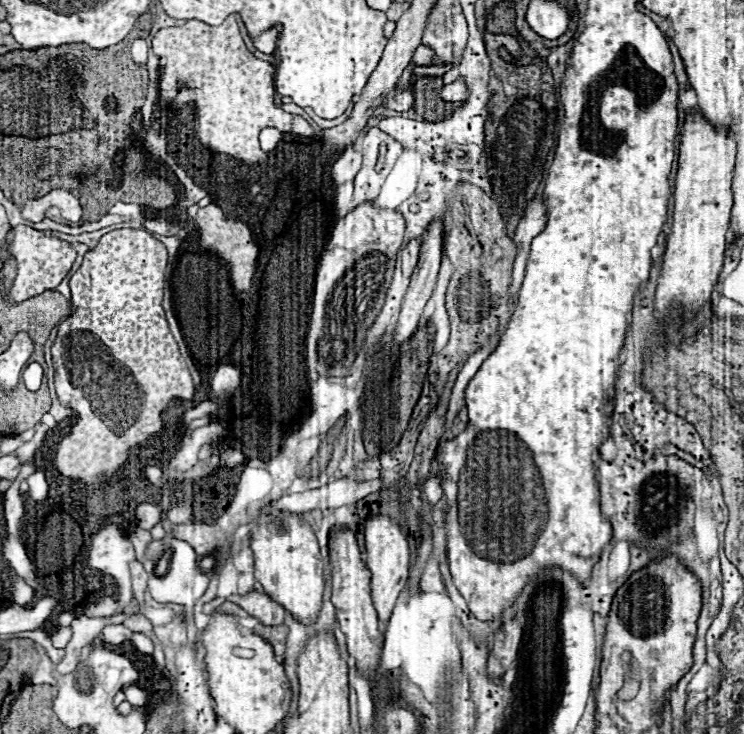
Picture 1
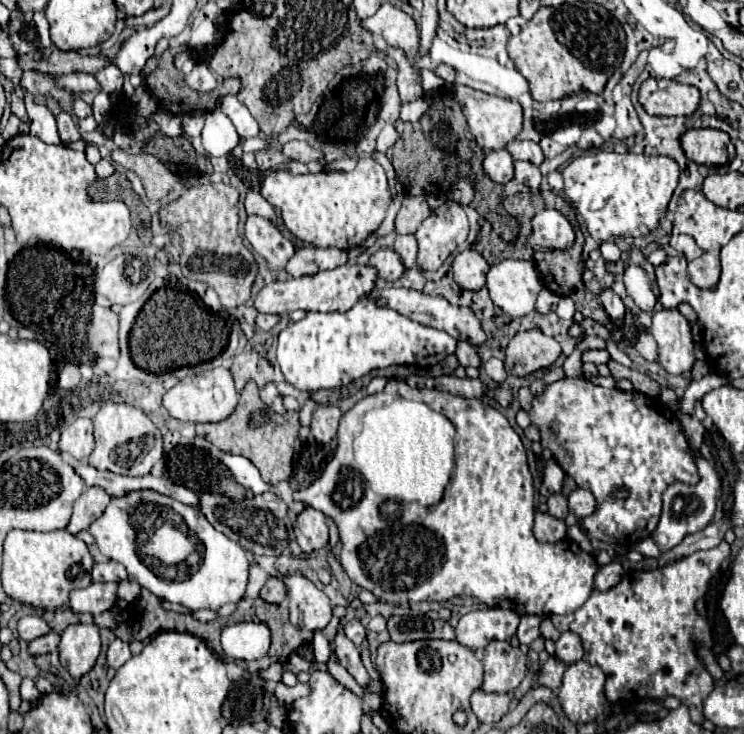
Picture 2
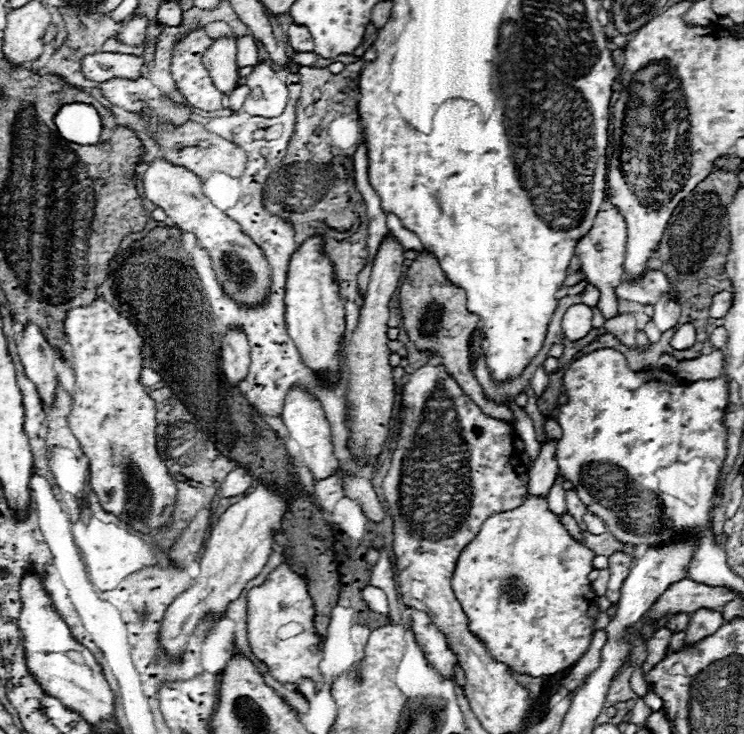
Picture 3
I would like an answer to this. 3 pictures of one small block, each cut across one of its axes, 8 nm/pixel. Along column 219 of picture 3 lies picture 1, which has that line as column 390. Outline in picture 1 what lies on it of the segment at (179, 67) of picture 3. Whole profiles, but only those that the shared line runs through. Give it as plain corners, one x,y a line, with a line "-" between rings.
408,84
406,90
398,90
398,86
394,90
390,90
382,102
384,108
388,110
396,110
396,112
406,112
414,106
414,92
412,86

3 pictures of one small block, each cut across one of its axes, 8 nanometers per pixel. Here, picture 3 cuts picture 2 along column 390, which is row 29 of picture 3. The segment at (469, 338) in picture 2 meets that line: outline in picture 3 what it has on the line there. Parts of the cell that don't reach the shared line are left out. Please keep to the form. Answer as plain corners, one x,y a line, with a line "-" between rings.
292,24
286,34
294,52
314,52
314,40
312,40
310,30
306,30
306,26

